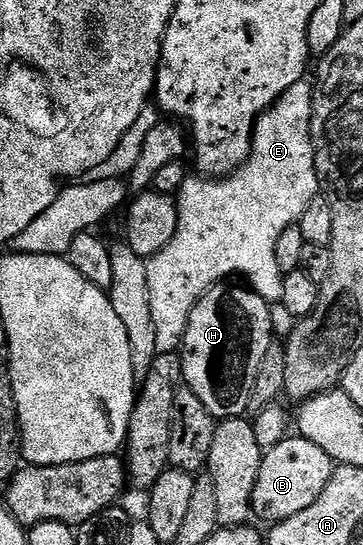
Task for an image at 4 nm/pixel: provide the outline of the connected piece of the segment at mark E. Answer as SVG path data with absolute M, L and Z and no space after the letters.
M307 80L294 83L294 87L290 87L290 91L286 91L281 95L280 100L276 101L266 110L266 112L256 121L256 130L252 133L252 153L248 156L248 162L241 167L236 173L231 173L229 177L219 179L209 179L203 175L188 175L182 187L174 197L176 210L178 211L178 231L174 233L174 239L162 247L162 251L158 251L158 255L147 258L149 273L149 291L150 291L150 308L153 312L155 334L157 335L157 351L158 353L175 353L183 346L184 332L188 326L188 317L194 311L197 301L204 296L208 290L213 289L215 285L227 282L237 273L259 297L263 297L269 303L279 303L282 299L282 283L284 282L284 274L280 272L278 267L278 258L274 256L274 247L278 243L278 235L282 235L282 231L286 231L286 227L297 224L299 222L302 211L306 211L306 207L310 207L310 203L315 201L322 189L320 176L316 174L316 144L312 142L312 94L313 86Z

